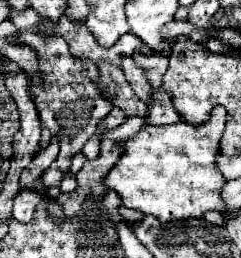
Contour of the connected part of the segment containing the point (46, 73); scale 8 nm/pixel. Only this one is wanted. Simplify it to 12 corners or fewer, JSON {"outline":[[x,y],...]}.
{"outline":[[19,30],[39,52],[31,82],[41,146],[59,136],[55,168],[95,134],[113,104],[99,68],[69,54],[61,36]]}

